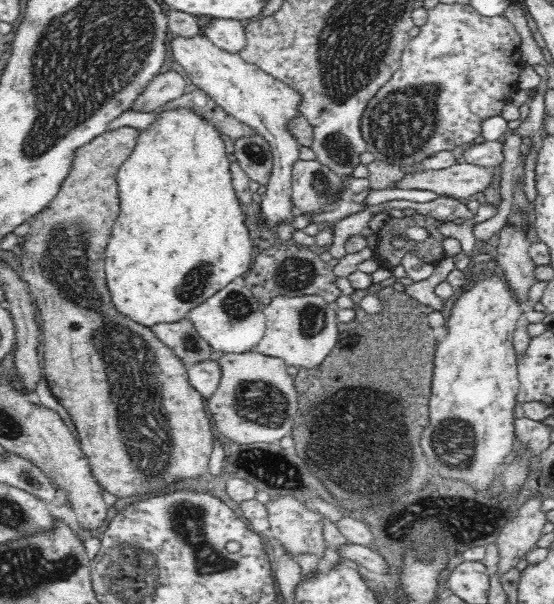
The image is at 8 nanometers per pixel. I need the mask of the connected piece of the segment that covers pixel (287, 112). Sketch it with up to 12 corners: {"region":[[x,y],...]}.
{"region":[[170,35],[174,60],[268,141],[261,214],[291,223],[300,94],[205,35]]}

